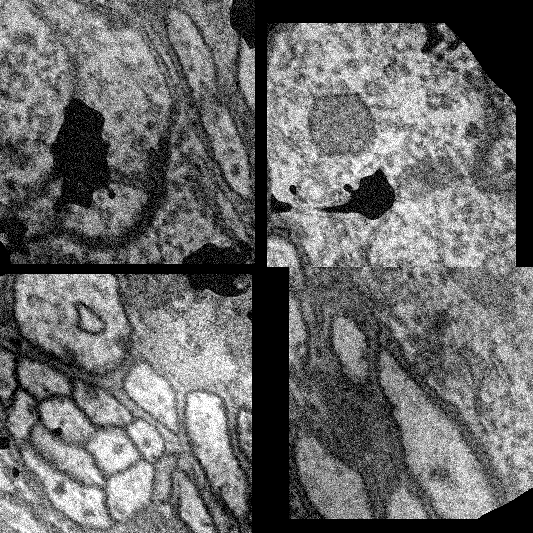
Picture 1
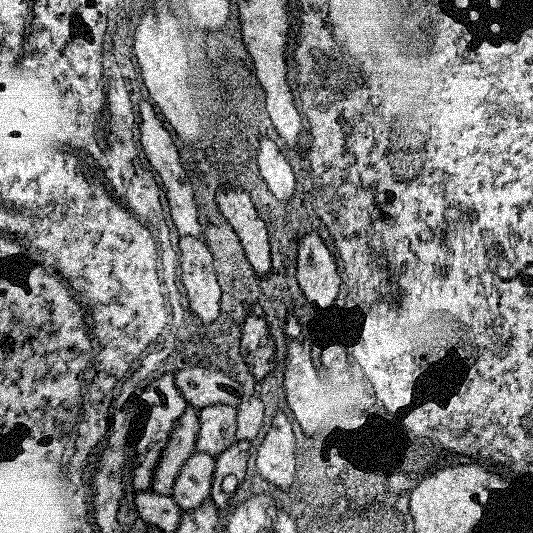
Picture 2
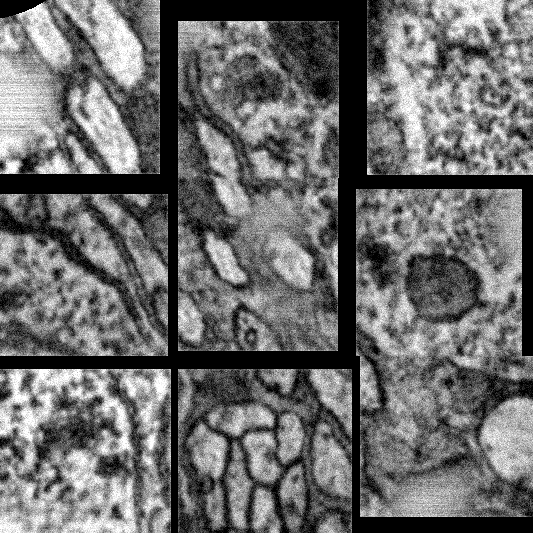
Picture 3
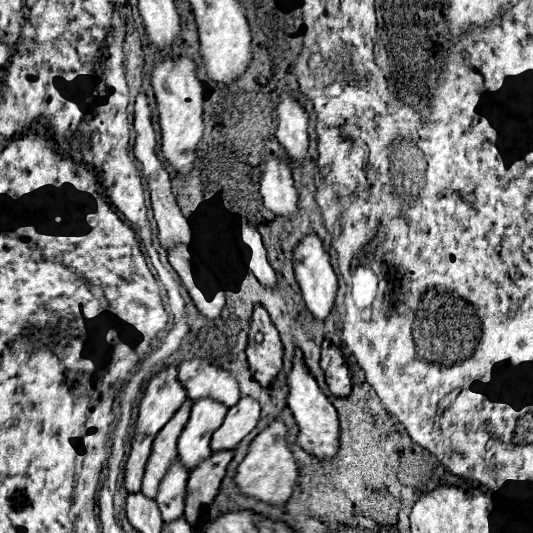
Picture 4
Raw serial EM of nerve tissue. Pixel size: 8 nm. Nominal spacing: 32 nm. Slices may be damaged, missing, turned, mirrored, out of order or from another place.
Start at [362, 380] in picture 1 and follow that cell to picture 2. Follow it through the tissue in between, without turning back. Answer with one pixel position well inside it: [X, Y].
[280, 179]

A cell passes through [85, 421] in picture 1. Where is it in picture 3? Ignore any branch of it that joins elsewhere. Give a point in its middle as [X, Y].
[266, 521]

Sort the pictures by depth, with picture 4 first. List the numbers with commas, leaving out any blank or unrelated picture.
4, 3, 2, 1

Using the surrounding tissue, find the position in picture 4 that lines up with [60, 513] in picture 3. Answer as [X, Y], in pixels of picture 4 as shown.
[5, 415]

